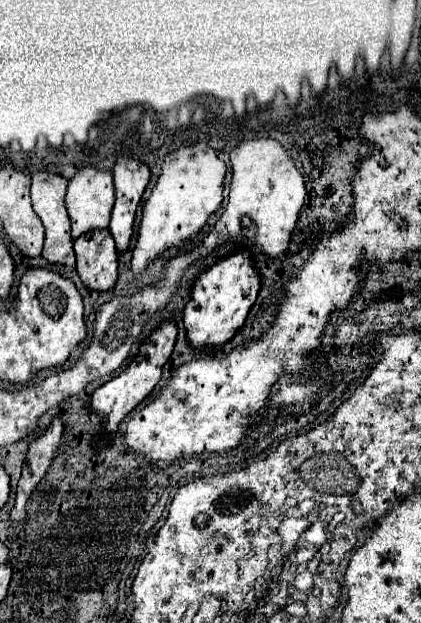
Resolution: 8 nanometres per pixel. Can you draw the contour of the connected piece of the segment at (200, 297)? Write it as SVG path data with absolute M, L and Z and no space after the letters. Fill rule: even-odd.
M239 251L209 267L193 285L191 301L183 311L187 341L191 347L223 347L243 327L251 305L259 293L259 275L251 265L247 251Z

